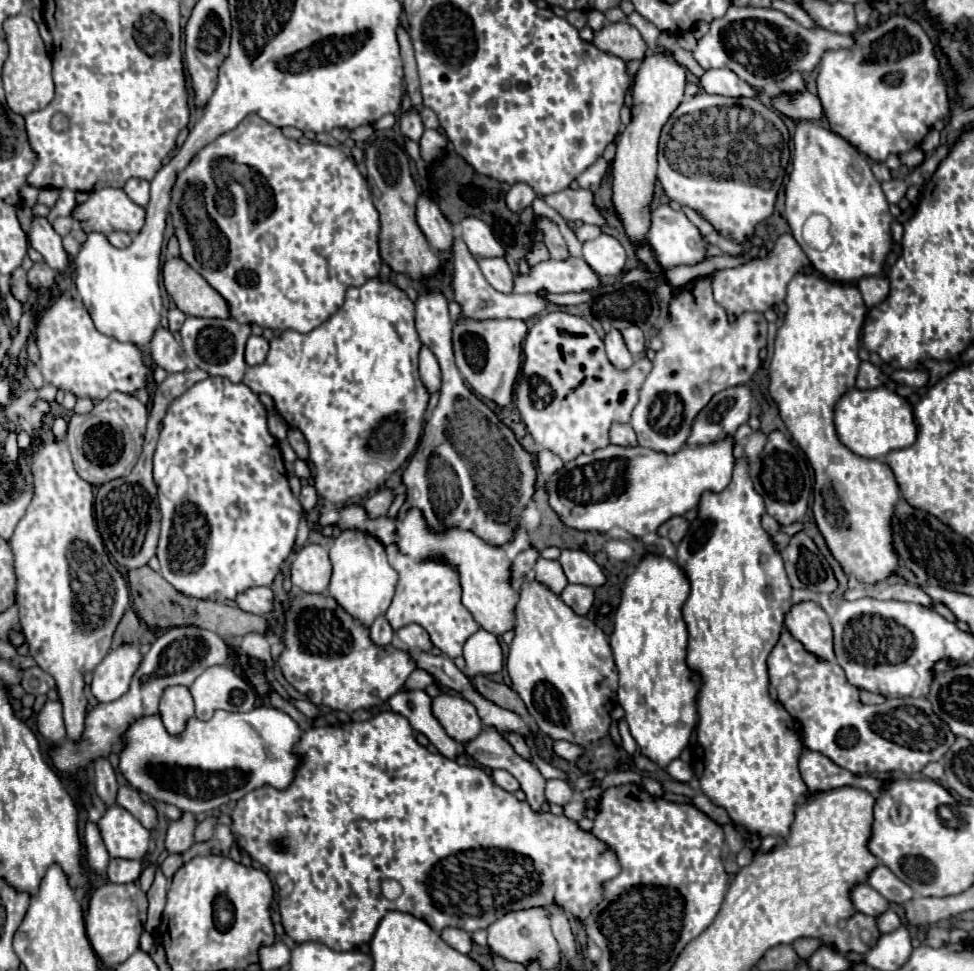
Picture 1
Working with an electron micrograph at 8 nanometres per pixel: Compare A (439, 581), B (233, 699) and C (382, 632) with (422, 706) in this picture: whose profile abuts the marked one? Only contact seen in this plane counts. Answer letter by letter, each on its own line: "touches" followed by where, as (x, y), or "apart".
A: apart
B: apart
C: apart

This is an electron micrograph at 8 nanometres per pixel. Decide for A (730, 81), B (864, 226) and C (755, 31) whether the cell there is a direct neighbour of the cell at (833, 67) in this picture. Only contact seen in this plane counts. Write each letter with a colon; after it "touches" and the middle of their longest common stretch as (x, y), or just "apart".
A: apart
B: touches (851, 144)
C: touches (834, 49)

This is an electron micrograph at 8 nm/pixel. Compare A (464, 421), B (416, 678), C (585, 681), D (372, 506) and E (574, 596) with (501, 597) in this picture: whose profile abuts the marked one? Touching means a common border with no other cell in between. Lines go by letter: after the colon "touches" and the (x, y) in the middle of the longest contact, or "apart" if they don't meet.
A: touches (447, 529)
B: apart
C: touches (515, 607)
D: touches (367, 512)
E: apart

